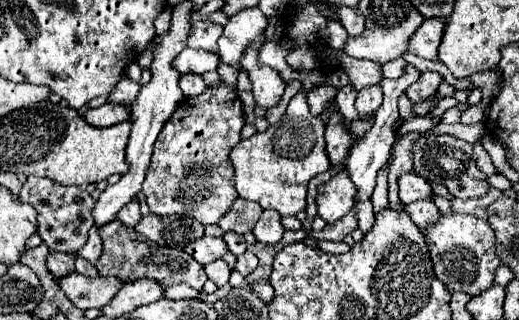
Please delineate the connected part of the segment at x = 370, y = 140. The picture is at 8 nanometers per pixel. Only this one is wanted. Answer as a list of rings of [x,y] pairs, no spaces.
[[[409,64],[409,66],[405,68],[405,74],[403,74],[401,78],[397,78],[397,80],[387,80],[387,78],[385,78],[385,80],[379,82],[385,100],[383,100],[381,108],[379,108],[377,114],[375,114],[375,124],[373,124],[373,128],[365,134],[365,138],[363,138],[359,144],[355,144],[355,146],[351,148],[351,152],[349,152],[349,156],[347,156],[347,172],[349,172],[351,180],[353,180],[353,184],[357,186],[357,200],[355,200],[355,202],[357,202],[357,218],[359,218],[359,230],[363,230],[363,232],[369,232],[369,230],[373,228],[373,224],[375,224],[373,204],[371,204],[371,192],[373,192],[373,188],[375,188],[375,176],[377,176],[379,168],[387,162],[387,158],[389,158],[389,154],[391,154],[393,140],[395,140],[393,124],[395,124],[397,118],[399,118],[397,100],[399,100],[399,96],[405,94],[407,86],[411,86],[413,82],[417,82],[419,76],[421,76],[421,72],[415,70],[415,68]]]

